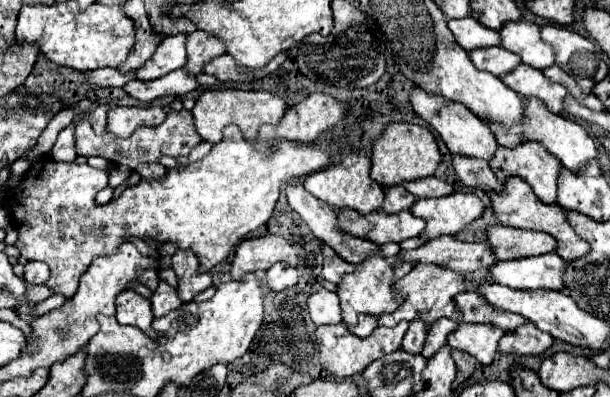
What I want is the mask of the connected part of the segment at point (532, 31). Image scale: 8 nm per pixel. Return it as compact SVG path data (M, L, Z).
M517 20L517 22L509 22L501 32L501 44L519 54L523 64L529 64L531 68L537 70L545 70L555 62L555 54L553 48L549 44L545 44L539 36L539 26L527 20Z

